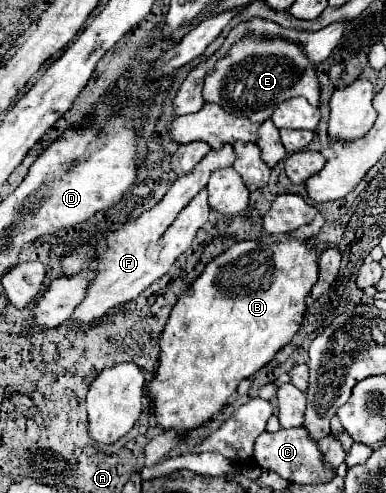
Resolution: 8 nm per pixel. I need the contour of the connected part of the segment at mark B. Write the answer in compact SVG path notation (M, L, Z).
M289 236L287 240L281 240L281 242L273 242L271 246L257 243L253 240L241 241L233 244L229 250L225 250L223 254L219 254L217 258L213 258L205 270L197 276L197 280L187 288L185 294L179 296L177 304L173 306L171 310L171 316L165 324L165 330L161 334L161 340L159 340L159 346L161 346L161 358L159 358L159 370L155 372L155 378L151 380L149 384L149 398L153 400L155 404L155 418L157 418L157 424L165 430L177 430L179 434L183 432L189 432L193 428L199 428L203 426L205 422L209 422L227 402L227 398L231 394L235 394L235 386L249 378L251 374L255 374L261 366L265 366L285 344L291 342L293 334L299 330L301 322L303 322L303 316L305 316L305 298L309 296L313 284L317 282L317 274L319 274L319 254L317 254L317 248L315 244L309 244L307 240L299 240L295 236Z

